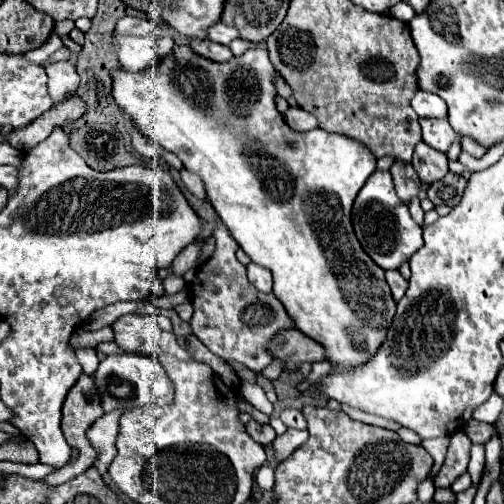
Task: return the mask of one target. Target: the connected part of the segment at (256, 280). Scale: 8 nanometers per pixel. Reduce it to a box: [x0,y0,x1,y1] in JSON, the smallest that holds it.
[248,262,272,294]

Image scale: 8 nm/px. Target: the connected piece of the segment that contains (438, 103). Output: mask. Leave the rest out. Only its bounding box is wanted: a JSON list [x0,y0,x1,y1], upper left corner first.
[412,90,446,118]

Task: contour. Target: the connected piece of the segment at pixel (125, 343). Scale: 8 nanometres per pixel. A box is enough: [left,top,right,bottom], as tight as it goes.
[114,314,173,354]

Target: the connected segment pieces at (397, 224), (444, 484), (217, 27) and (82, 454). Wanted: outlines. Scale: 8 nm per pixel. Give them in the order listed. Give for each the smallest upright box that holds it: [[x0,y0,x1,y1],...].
[[352,170,424,270],[434,432,470,488],[208,22,240,44],[44,374,104,486]]

